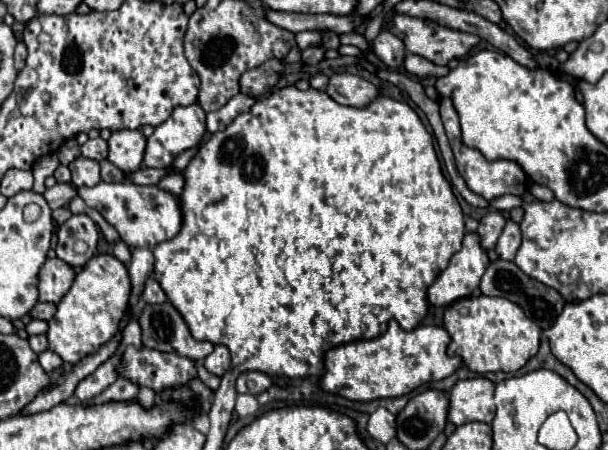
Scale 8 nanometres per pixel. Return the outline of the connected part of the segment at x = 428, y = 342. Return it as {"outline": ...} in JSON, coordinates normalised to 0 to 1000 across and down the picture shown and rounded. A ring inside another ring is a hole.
{"outline":[[[645,709],[638,736],[618,753],[579,758],[543,776],[536,784],[526,856],[533,869],[556,873],[579,891],[661,882],[697,851],[740,838],[760,811],[757,793],[740,793],[734,784],[737,762],[740,744],[727,727],[691,722],[678,736],[664,736]]]}

